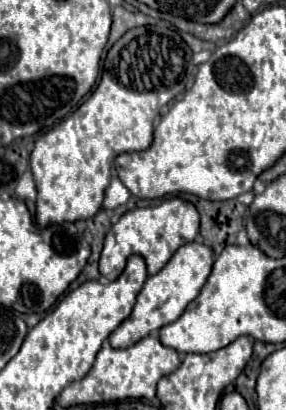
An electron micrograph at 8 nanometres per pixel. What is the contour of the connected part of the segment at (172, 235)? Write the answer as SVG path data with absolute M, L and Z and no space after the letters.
M179 196L167 198L159 206L129 210L119 218L117 224L111 226L111 230L105 236L105 246L99 260L99 272L101 276L113 282L123 272L127 258L139 254L147 262L147 272L157 274L177 252L177 248L187 242L193 242L197 234L199 234L199 212L189 200L183 200Z

